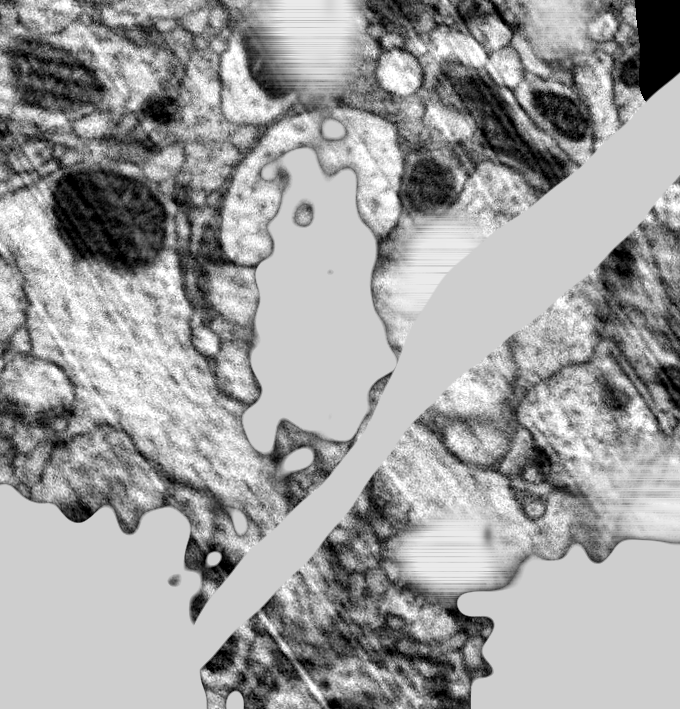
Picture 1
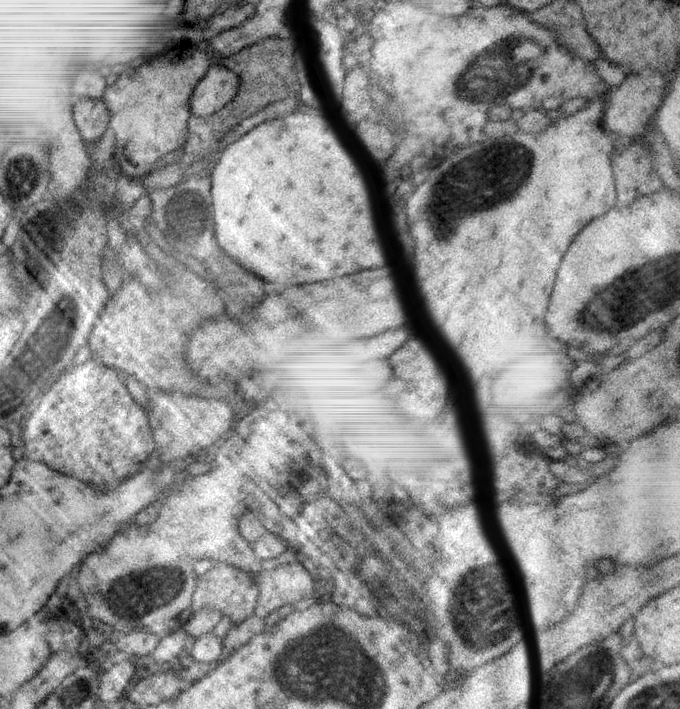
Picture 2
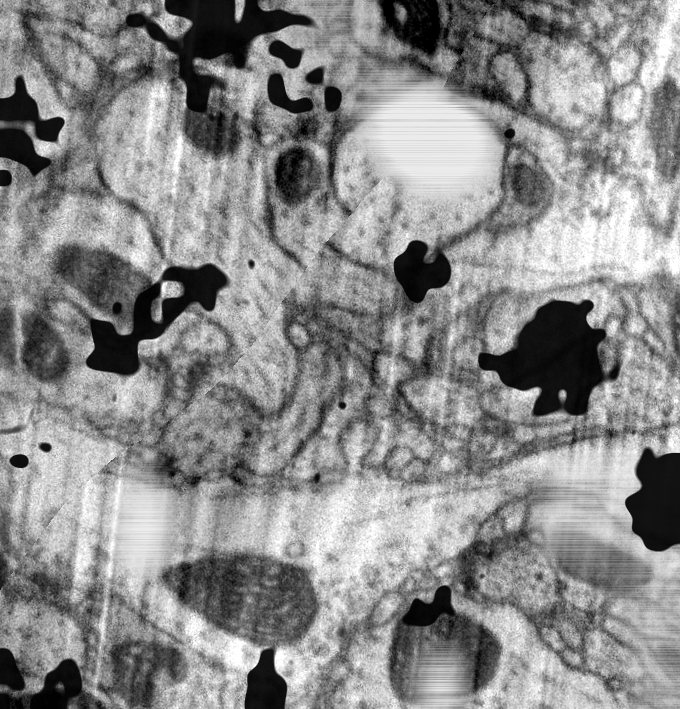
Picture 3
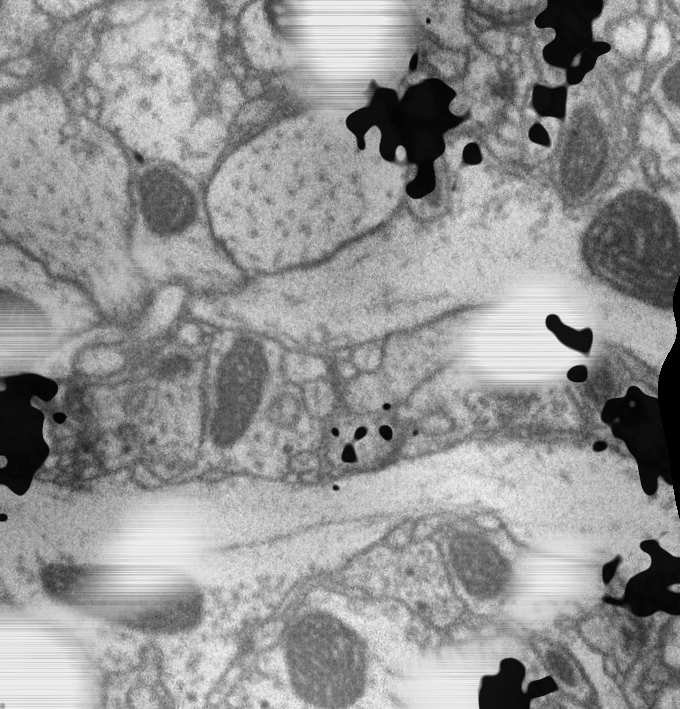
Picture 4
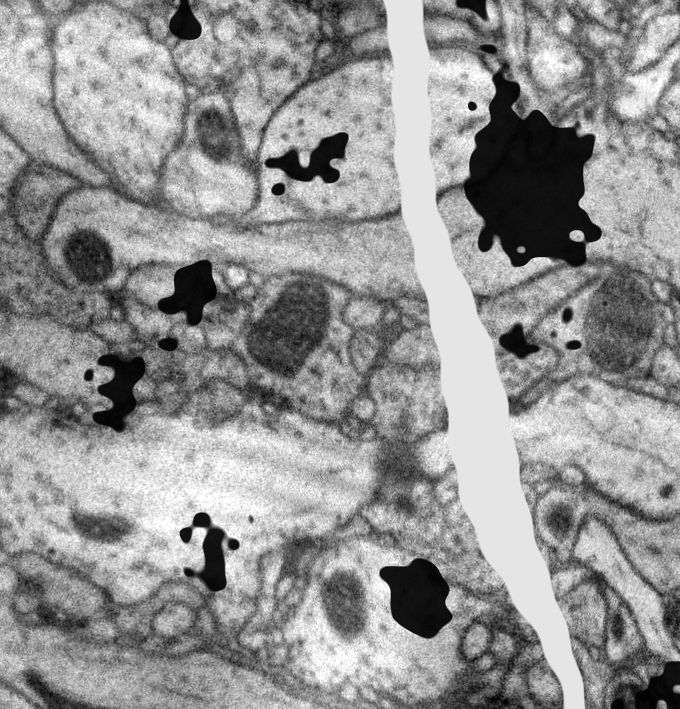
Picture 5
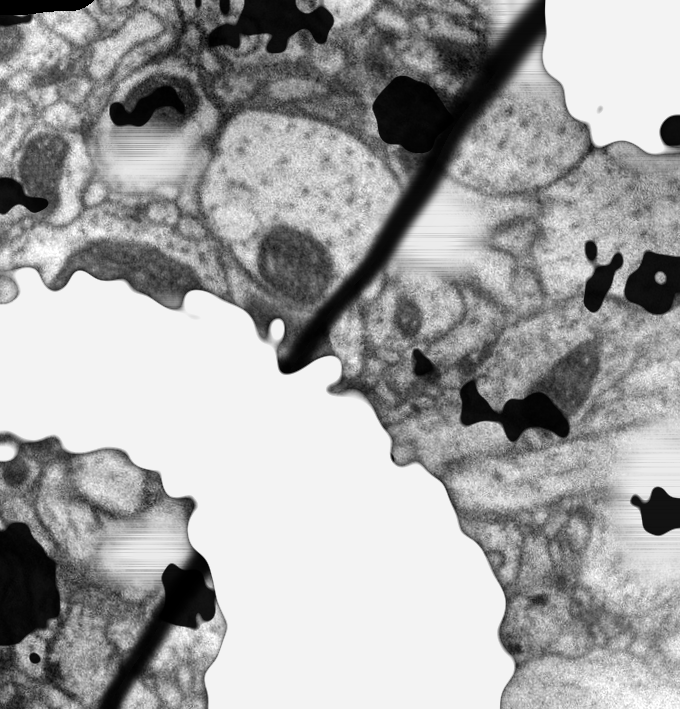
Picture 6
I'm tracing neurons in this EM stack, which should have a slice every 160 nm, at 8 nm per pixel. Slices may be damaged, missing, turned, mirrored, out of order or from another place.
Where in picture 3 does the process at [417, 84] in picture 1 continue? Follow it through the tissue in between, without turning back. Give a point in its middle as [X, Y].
[507, 71]

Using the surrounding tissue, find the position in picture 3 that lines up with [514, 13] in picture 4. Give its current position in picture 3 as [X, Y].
[602, 0]

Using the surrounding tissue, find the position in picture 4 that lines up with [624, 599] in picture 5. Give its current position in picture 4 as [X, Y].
[566, 635]

